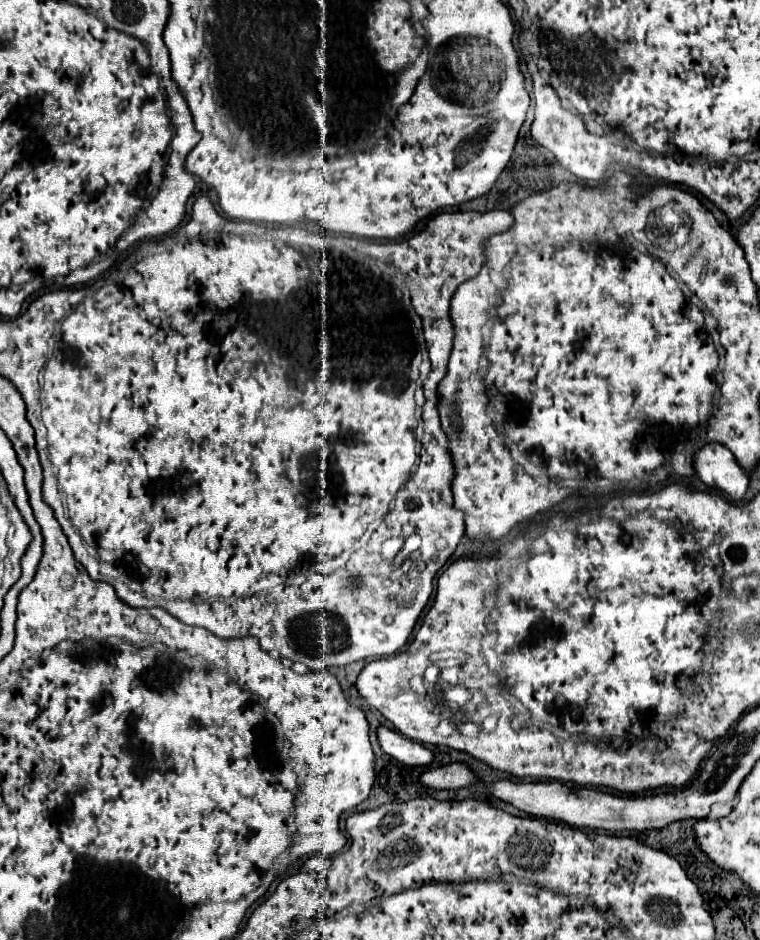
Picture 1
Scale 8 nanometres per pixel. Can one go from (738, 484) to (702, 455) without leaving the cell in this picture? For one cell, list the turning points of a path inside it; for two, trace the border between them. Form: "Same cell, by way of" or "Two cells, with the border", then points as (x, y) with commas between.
Same cell, by way of (722, 463)

